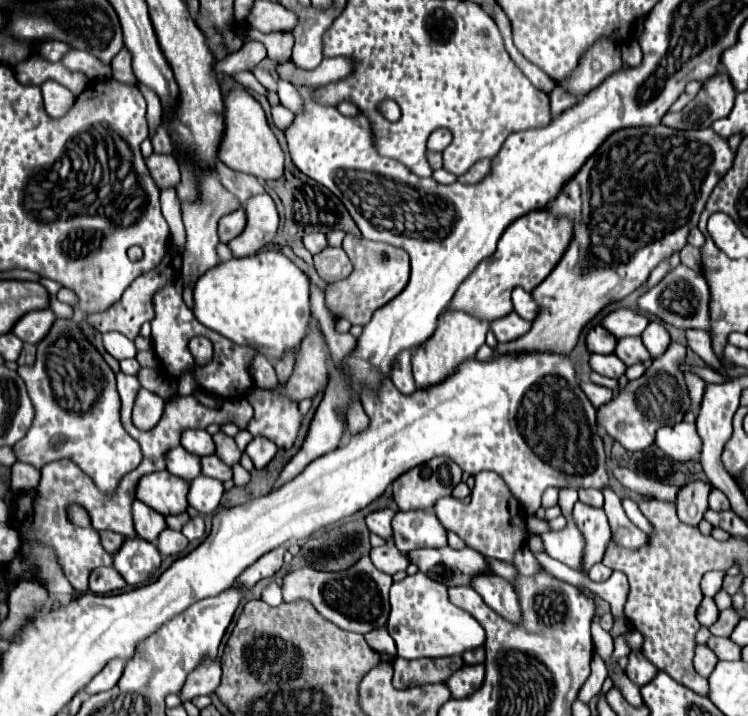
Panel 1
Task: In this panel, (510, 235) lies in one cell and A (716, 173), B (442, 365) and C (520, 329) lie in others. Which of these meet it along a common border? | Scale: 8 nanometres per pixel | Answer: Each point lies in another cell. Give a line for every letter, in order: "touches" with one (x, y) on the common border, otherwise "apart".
A: touches (565, 250)
B: touches (469, 313)
C: touches (501, 316)

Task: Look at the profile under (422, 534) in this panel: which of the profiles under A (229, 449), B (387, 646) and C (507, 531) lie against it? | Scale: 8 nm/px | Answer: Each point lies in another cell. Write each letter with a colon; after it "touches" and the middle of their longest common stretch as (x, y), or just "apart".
A: apart
B: apart
C: touches (438, 519)

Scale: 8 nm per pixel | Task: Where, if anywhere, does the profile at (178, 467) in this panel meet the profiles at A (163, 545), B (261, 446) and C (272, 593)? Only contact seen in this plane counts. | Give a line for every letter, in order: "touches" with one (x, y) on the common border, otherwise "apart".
A: apart
B: apart
C: apart

